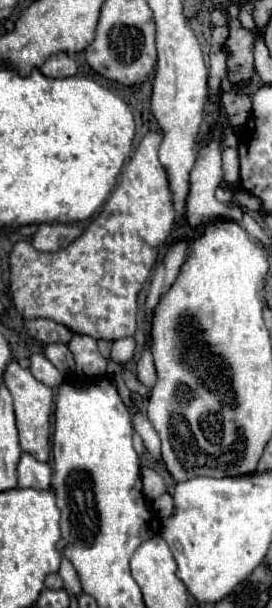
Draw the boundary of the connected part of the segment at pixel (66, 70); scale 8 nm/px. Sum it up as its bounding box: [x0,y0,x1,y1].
[40,53,76,77]

